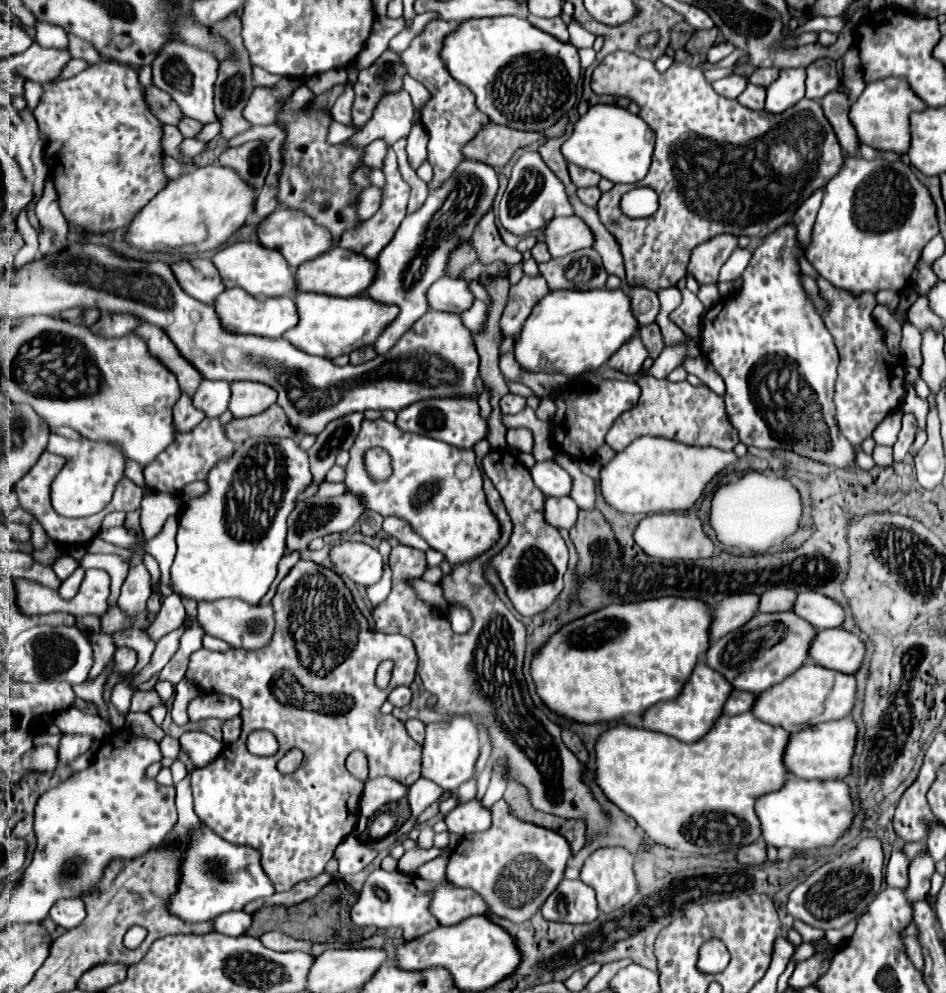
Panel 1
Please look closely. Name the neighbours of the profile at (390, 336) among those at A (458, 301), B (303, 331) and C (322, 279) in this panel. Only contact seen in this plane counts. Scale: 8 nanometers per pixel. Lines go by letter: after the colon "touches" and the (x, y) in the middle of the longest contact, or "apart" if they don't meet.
A: touches (428, 290)
B: touches (384, 303)
C: touches (375, 277)

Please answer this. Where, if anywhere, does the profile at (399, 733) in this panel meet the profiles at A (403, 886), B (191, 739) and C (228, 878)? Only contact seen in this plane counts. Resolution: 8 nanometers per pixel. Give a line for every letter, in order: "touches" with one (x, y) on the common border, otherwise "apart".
A: apart
B: touches (212, 762)
C: touches (226, 839)

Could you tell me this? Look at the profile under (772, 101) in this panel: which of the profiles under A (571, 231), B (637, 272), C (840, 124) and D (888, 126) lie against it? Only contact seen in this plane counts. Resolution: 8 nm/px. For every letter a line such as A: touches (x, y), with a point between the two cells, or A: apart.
A: apart
B: touches (783, 111)
C: apart
D: apart

